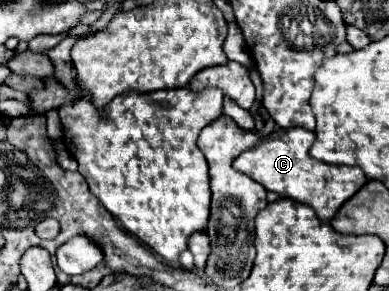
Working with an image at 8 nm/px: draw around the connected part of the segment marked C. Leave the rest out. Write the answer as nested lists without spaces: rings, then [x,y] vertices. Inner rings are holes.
[[[277,128],[269,136],[265,136],[257,146],[237,156],[233,166],[249,178],[257,180],[267,190],[311,206],[319,220],[329,222],[337,214],[337,210],[367,182],[367,176],[357,166],[329,166],[311,158],[309,148],[313,142],[315,132],[301,128]]]

